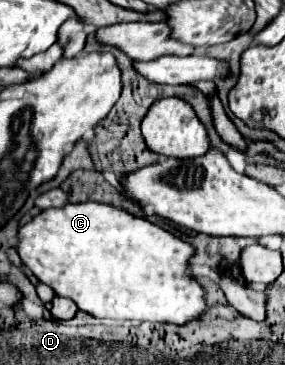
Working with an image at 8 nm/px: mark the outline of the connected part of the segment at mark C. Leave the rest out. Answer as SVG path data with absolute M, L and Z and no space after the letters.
M68 203L58 209L46 209L18 229L18 255L26 267L60 297L72 299L78 309L96 317L138 319L154 323L184 325L206 311L202 287L186 273L186 263L194 249L142 217L134 217L122 209L104 203Z

